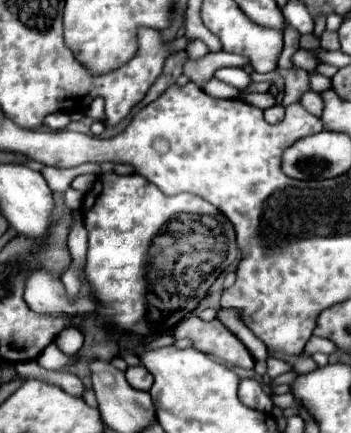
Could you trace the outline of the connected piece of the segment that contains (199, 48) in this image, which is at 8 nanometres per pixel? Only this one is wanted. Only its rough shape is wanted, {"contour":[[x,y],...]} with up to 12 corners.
{"contour":[[200,39],[186,45],[190,59],[200,59],[208,53],[208,47]]}

